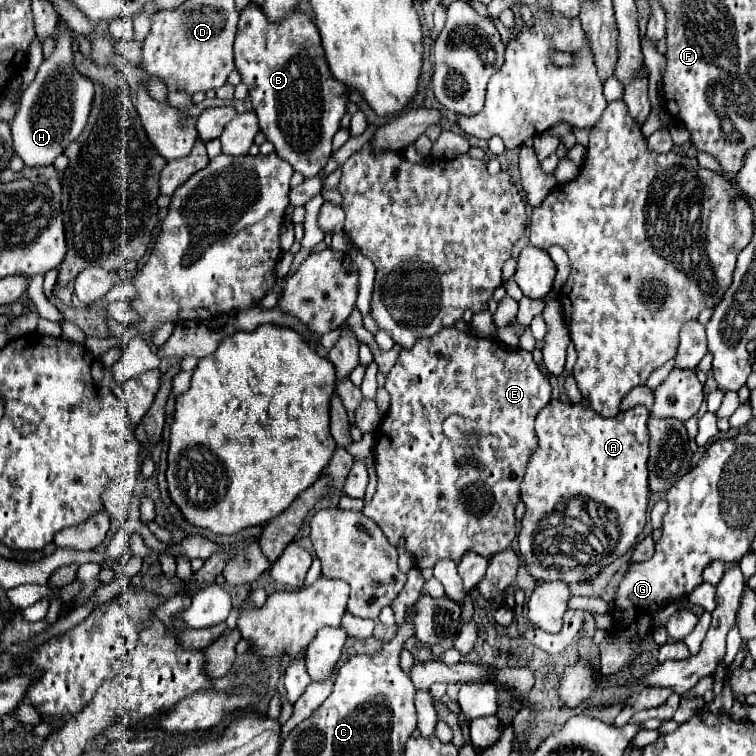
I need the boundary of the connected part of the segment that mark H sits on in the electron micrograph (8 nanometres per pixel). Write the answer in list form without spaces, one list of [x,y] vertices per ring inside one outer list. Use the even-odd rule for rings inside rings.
[[[66,26],[54,36],[54,52],[46,58],[34,82],[22,90],[18,112],[12,120],[12,138],[14,138],[14,152],[24,160],[26,166],[48,166],[64,152],[64,148],[74,142],[90,116],[92,102],[94,102],[94,82],[80,74],[74,64],[74,32]]]

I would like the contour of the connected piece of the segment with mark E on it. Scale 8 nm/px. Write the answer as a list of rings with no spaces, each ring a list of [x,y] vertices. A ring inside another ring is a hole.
[[[452,326],[452,328],[444,328],[444,332],[438,332],[436,336],[432,336],[432,340],[418,340],[412,348],[402,348],[394,368],[386,376],[386,384],[384,386],[386,386],[392,402],[390,402],[388,414],[384,416],[380,426],[376,428],[374,462],[376,462],[378,486],[376,486],[374,496],[364,504],[364,510],[362,510],[364,516],[368,516],[368,518],[376,520],[376,524],[380,524],[380,528],[384,530],[384,534],[386,534],[386,538],[388,538],[388,542],[392,546],[398,546],[400,540],[402,540],[406,552],[410,552],[414,556],[414,560],[418,562],[420,570],[434,568],[434,564],[438,560],[444,560],[444,558],[460,562],[460,558],[468,550],[478,552],[478,554],[482,554],[486,558],[492,558],[494,554],[502,552],[504,548],[510,548],[514,538],[516,538],[514,508],[516,508],[516,502],[520,498],[520,482],[522,482],[524,472],[526,472],[528,456],[536,450],[534,420],[536,420],[538,412],[550,402],[550,382],[540,372],[538,364],[532,358],[532,352],[526,352],[526,350],[504,350],[502,344],[496,342],[494,338],[482,338],[476,332],[462,332],[462,330]],[[452,414],[460,414],[465,420],[465,442],[463,444],[454,444],[442,432],[442,422],[448,416],[452,416]]]

